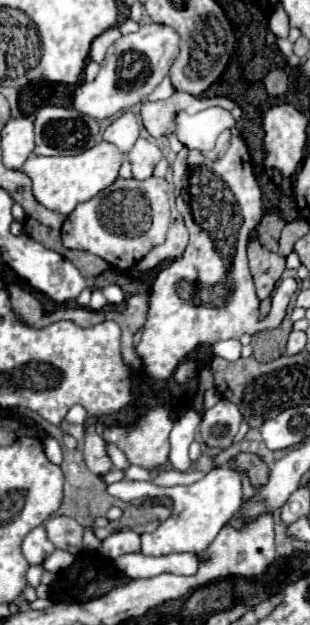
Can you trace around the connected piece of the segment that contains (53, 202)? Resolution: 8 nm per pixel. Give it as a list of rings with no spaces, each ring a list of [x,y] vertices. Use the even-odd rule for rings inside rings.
[[[99,142],[91,150],[75,156],[35,156],[31,154],[23,164],[23,172],[33,182],[33,194],[45,208],[69,216],[77,204],[91,200],[101,190],[109,188],[119,178],[119,168],[123,164],[123,154],[111,146],[111,142]]]

